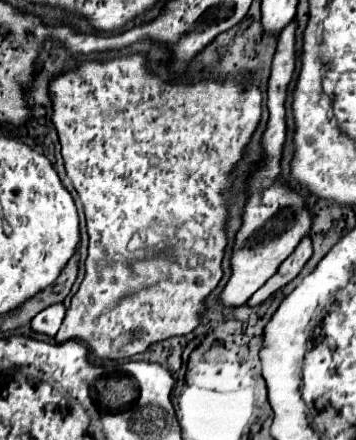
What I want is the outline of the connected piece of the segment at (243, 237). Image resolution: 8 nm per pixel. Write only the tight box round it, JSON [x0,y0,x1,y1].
[221,22,311,306]

